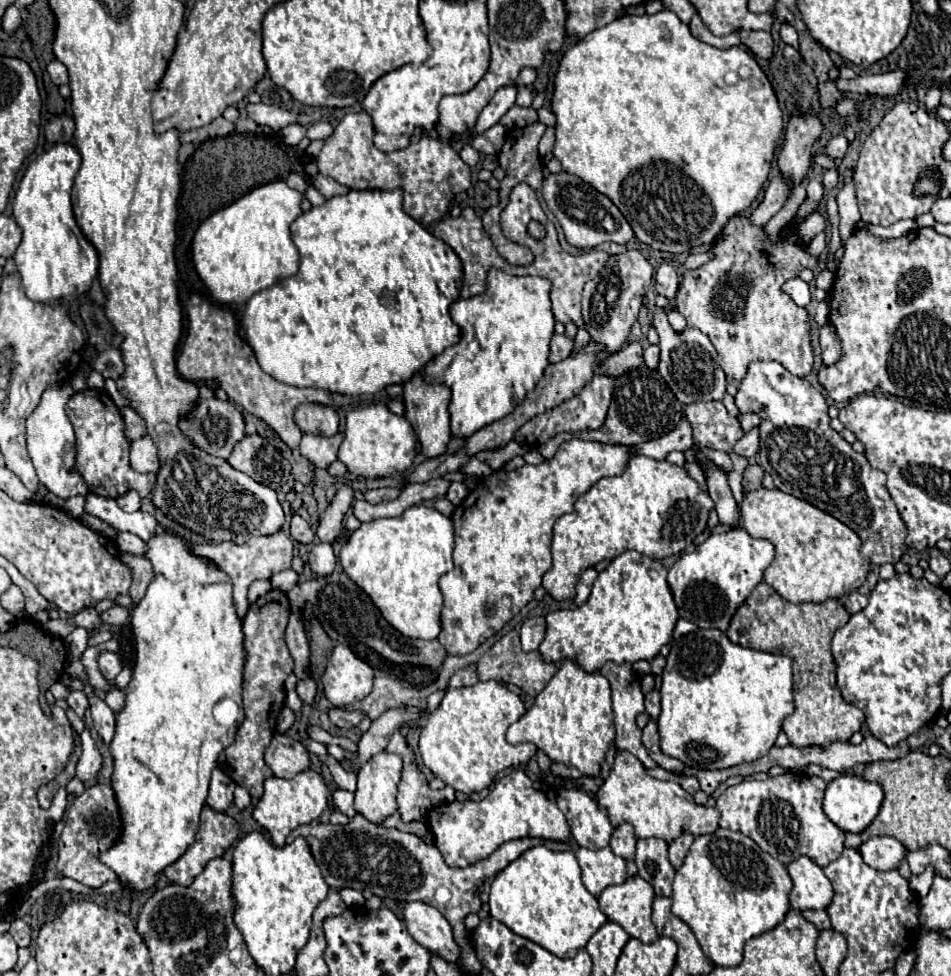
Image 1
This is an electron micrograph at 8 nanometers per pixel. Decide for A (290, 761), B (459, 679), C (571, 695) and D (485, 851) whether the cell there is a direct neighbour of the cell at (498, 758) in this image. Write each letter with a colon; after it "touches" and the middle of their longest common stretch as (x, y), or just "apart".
A: apart
B: touches (465, 686)
C: touches (520, 742)
D: touches (503, 773)

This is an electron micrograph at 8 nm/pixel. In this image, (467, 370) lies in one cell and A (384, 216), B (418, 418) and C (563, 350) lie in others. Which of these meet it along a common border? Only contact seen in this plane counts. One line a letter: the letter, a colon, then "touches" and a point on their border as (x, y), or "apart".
A: touches (459, 334)
B: touches (449, 401)
C: touches (549, 348)

